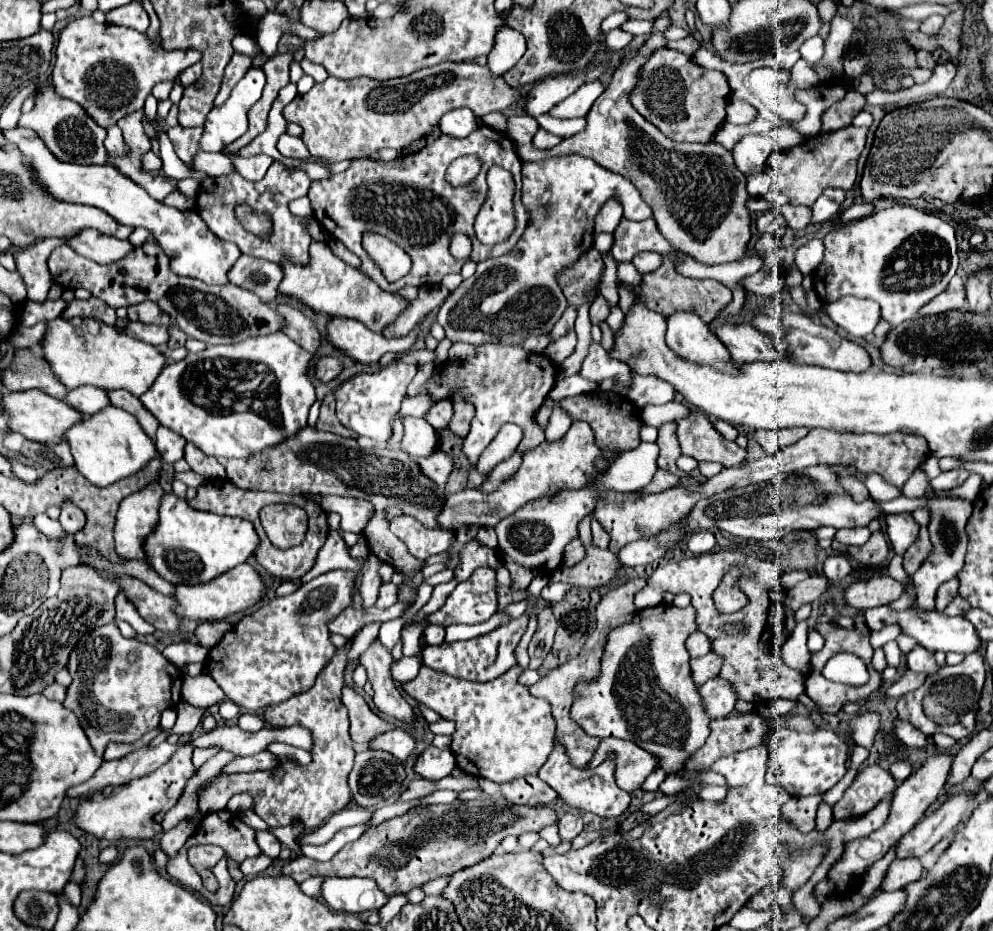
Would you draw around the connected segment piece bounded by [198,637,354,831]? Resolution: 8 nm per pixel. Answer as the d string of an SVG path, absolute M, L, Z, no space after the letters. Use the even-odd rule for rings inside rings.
M354 637L348 639L344 647L338 647L330 663L318 673L314 687L306 693L298 693L288 701L268 705L264 709L264 721L276 729L286 729L300 725L312 733L312 763L294 765L292 761L280 761L276 769L284 771L284 777L278 779L276 769L254 771L254 773L236 773L236 775L216 775L200 791L198 805L200 813L208 815L226 807L228 799L238 793L248 793L254 799L254 813L262 817L270 827L286 827L294 821L300 821L304 831L320 827L330 815L348 807L352 795L348 787L348 773L354 765L354 747L348 733L348 713L340 701L340 689L344 685L344 669L348 665L348 651Z

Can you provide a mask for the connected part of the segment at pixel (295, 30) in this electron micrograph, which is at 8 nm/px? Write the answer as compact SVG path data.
M267 12L258 22L256 41L262 52L268 57L276 53L276 46L284 34L294 34L304 41L322 37L320 31L304 26L299 21L277 12Z

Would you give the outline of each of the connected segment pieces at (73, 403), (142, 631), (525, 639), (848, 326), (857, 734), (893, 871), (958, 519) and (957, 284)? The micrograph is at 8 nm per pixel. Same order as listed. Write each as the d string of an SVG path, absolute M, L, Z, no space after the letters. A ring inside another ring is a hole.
M90 385L76 387L76 389L68 391L66 395L68 395L66 403L84 415L92 415L92 413L110 405L106 391L98 389L98 387L90 387Z
M118 593L116 597L116 619L122 619L126 621L138 635L152 635L154 633L154 627L150 627L150 623L146 623L134 609L132 603L126 601L124 593Z
M534 612L532 616L530 617L525 636L523 636L522 639L520 640L520 643L518 644L518 647L516 647L516 651L515 651L518 664L522 666L522 668L524 669L527 668L530 662L530 657L528 655L527 650L528 650L528 645L537 627L536 616L537 616L537 613Z
M840 297L838 301L824 303L822 311L850 337L866 337L874 331L880 319L880 307L876 301L860 297Z
M864 713L864 715L852 717L850 719L852 741L870 749L874 745L874 737L876 737L876 731L878 731L878 721L880 721L880 713Z
M902 859L902 861L892 861L888 871L886 871L886 877L882 879L880 883L880 889L882 893L892 893L900 887L904 887L906 883L912 883L912 881L918 881L922 877L922 865L918 859Z
M930 499L930 539L934 545L934 553L922 563L922 567L912 575L914 583L916 583L916 591L918 591L918 599L916 605L920 609L934 609L934 597L936 597L936 589L950 581L952 577L956 577L956 573L962 569L964 565L964 553L966 553L966 533L964 533L964 525L968 521L968 513L972 513L972 503L970 501L962 501L962 499Z
M958 275L948 283L948 289L940 293L940 297L934 297L920 309L920 315L940 315L952 309L964 309L964 279Z

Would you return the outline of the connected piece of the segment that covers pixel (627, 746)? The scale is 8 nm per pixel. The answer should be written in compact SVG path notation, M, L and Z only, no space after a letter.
M604 739L596 749L596 757L592 759L590 767L598 767L608 757L614 757L616 763L616 785L624 791L636 791L642 781L658 767L656 763L648 763L652 757L648 751L632 745L630 741L620 739Z

